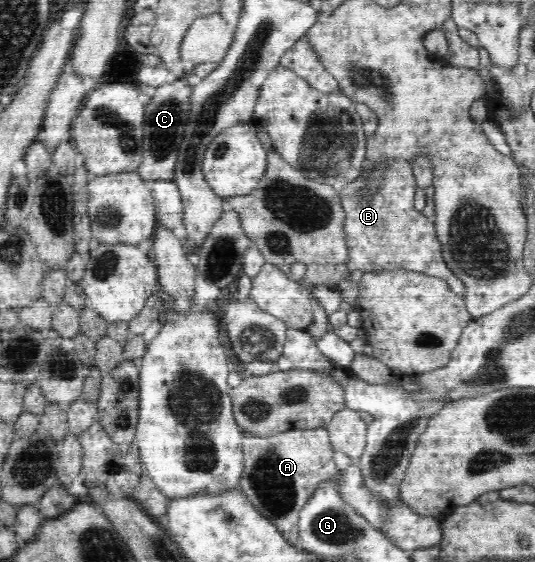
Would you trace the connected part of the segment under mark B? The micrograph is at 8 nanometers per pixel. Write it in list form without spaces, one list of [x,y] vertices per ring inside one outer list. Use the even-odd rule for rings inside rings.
[[[383,158],[379,161],[366,160],[359,179],[345,185],[345,191],[339,191],[343,197],[343,209],[345,212],[345,239],[349,246],[349,258],[346,261],[346,269],[363,270],[363,272],[409,270],[411,272],[424,273],[430,277],[444,280],[451,291],[456,295],[465,297],[465,283],[451,270],[441,255],[440,241],[437,241],[436,226],[429,223],[427,217],[419,215],[413,209],[415,199],[416,181],[412,172],[412,164],[404,158]],[[381,171],[381,179],[377,181],[374,190],[368,189],[368,177],[373,172]]]

